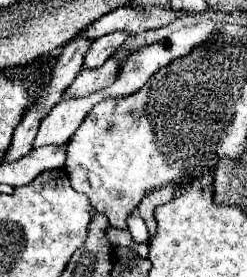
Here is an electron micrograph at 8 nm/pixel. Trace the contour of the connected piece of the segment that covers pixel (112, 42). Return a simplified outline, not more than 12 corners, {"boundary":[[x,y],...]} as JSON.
{"boundary":[[126,31],[98,37],[84,57],[86,69],[100,67],[126,39]]}

